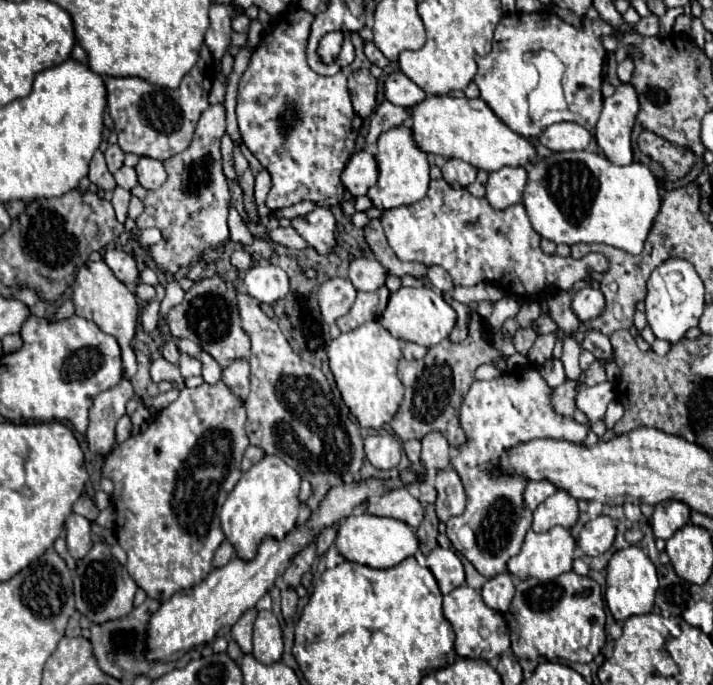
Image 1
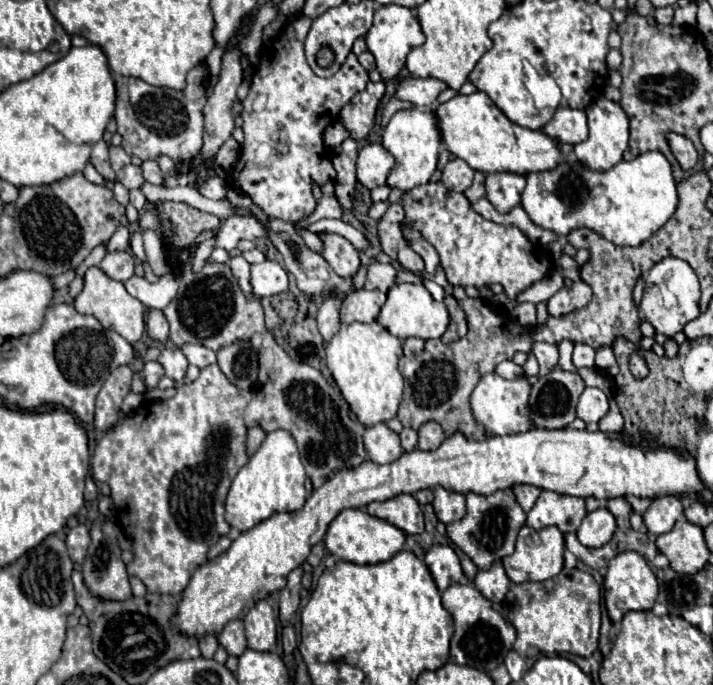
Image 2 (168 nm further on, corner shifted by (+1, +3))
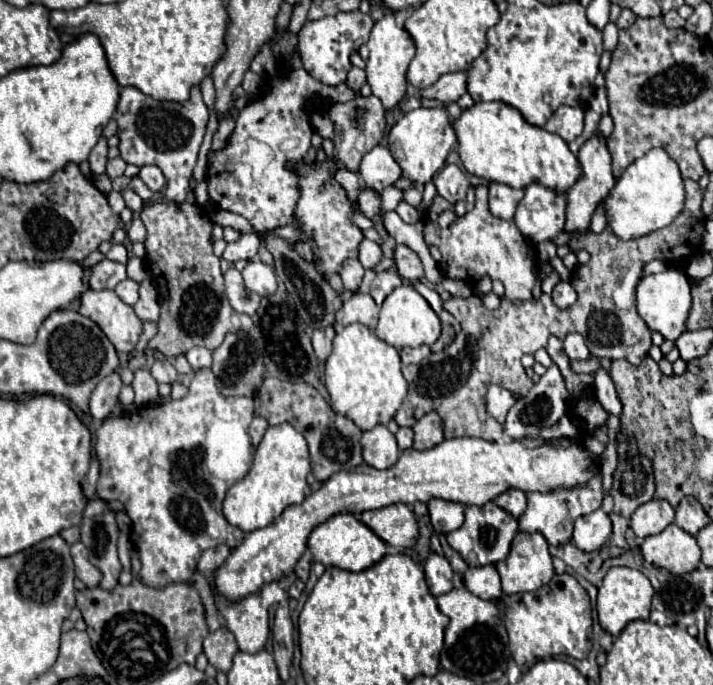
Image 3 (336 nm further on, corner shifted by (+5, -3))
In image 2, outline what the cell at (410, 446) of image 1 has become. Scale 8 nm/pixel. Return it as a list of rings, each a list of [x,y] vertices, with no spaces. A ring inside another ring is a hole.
[[[404,428],[404,430],[400,432],[400,440],[402,440],[404,452],[412,452],[412,450],[418,446],[418,434],[416,434],[416,430],[412,430],[412,428]]]

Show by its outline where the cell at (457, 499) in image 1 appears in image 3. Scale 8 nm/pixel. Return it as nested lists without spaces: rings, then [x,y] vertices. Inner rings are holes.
[[[432,498],[428,502],[428,512],[430,512],[430,520],[436,532],[448,534],[448,532],[458,530],[464,524],[464,504],[460,502]]]

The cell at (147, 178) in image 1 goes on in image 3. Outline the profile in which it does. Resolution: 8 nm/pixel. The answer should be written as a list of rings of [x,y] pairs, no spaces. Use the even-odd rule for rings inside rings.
[[[142,166],[138,176],[140,176],[140,178],[144,180],[144,184],[146,184],[150,190],[154,190],[154,192],[162,190],[164,184],[166,184],[166,178],[164,178],[164,174],[162,174],[162,170],[160,170],[158,166]]]

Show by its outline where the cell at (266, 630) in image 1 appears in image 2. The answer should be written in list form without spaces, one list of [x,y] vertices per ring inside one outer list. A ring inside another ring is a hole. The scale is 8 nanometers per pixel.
[[[260,600],[244,618],[248,648],[270,652],[276,648],[276,616],[266,600]]]

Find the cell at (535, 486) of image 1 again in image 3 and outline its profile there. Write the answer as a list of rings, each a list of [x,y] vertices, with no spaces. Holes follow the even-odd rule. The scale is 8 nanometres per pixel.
[[[506,490],[494,498],[494,504],[512,514],[514,518],[520,518],[526,510],[526,496],[522,490]]]

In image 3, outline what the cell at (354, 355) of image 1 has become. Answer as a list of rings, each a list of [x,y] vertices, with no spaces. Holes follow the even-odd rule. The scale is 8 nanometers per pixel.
[[[336,314],[333,327],[332,354],[326,360],[326,390],[330,394],[332,408],[350,418],[360,430],[372,430],[376,424],[388,424],[408,392],[408,384],[400,372],[398,350],[382,342],[366,326],[338,326]]]

